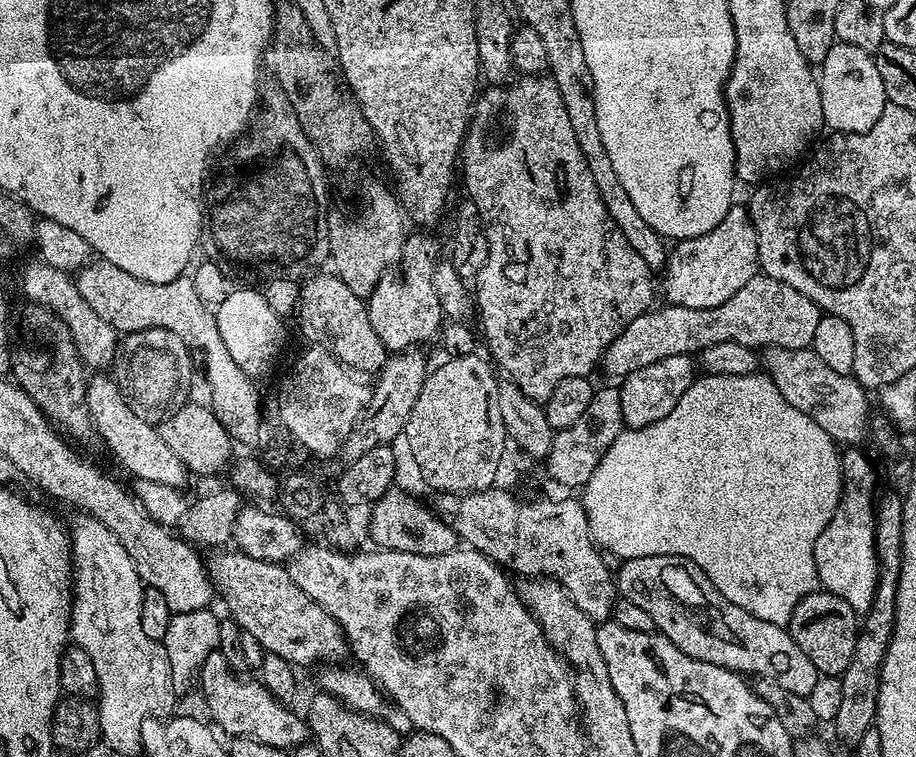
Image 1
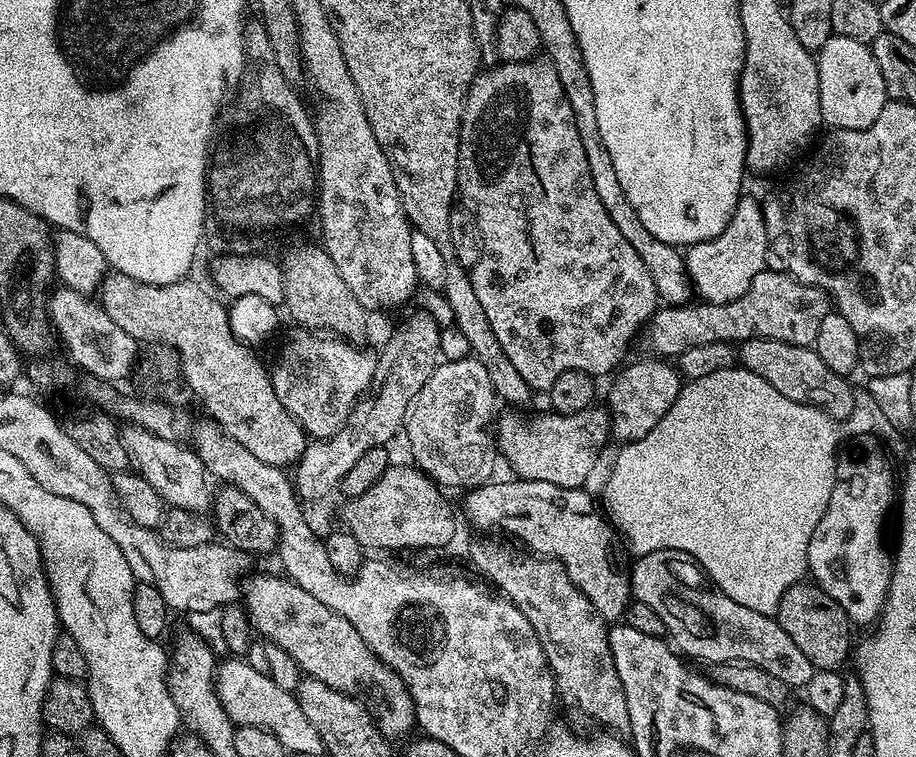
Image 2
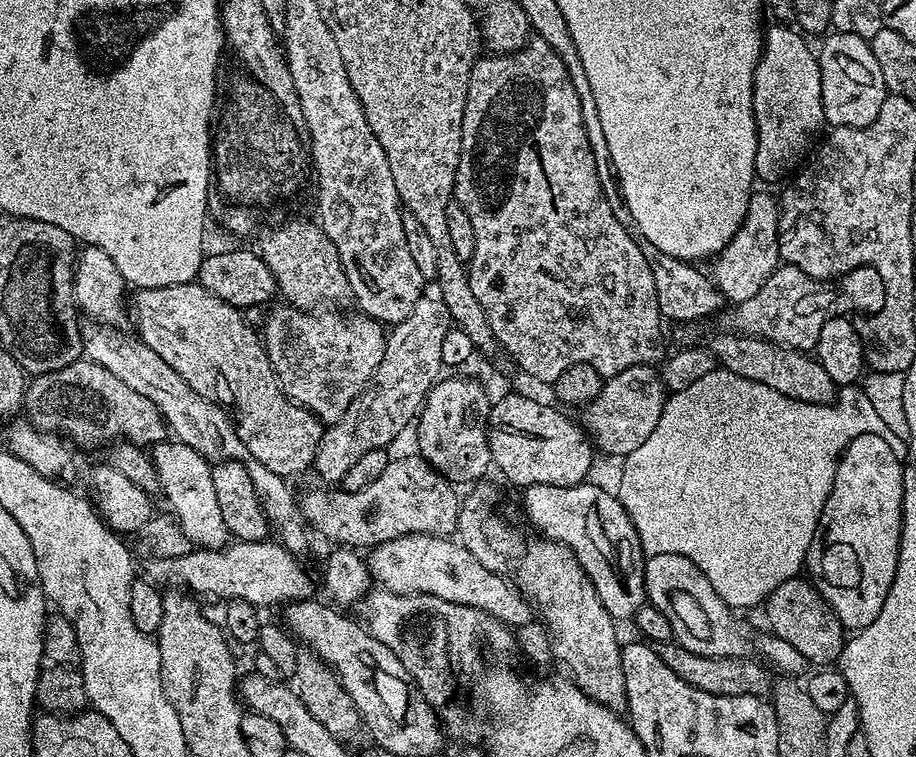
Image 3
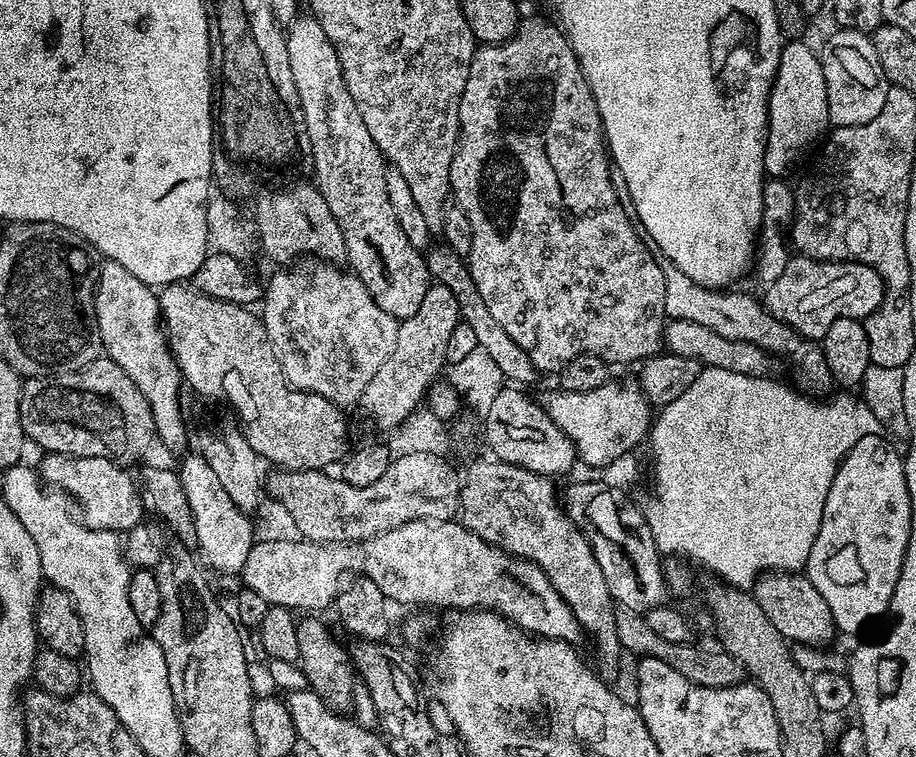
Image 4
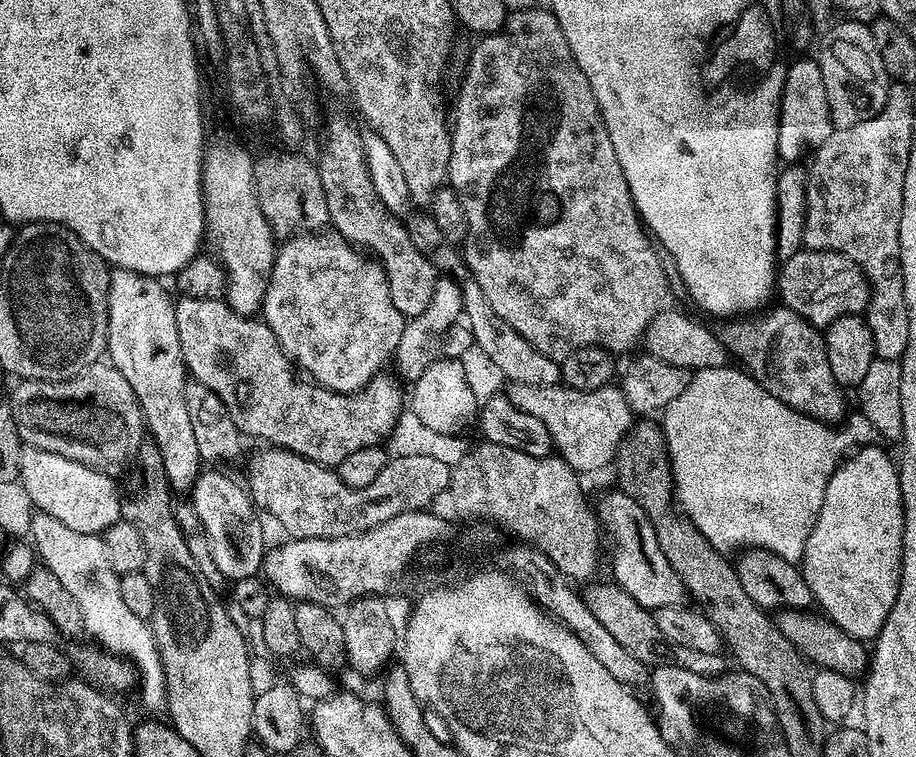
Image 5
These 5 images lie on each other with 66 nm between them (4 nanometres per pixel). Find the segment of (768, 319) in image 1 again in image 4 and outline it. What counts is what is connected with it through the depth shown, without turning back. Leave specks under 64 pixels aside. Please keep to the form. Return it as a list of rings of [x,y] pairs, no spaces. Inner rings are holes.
[[[796,254],[789,259],[786,270],[782,270],[776,281],[763,291],[762,303],[769,314],[789,324],[807,340],[820,342],[838,318],[863,322],[879,310],[884,300],[884,279],[869,264],[850,260],[811,260]]]

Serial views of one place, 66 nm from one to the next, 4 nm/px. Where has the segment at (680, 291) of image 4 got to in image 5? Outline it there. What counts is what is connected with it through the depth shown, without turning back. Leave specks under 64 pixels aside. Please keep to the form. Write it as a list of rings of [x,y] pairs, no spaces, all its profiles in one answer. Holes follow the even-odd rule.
[[[777,306],[773,312],[761,311],[759,314],[749,315],[747,318],[728,318],[718,328],[718,335],[722,346],[733,357],[741,360],[739,363],[758,381],[765,390],[774,394],[778,402],[814,418],[818,422],[829,426],[836,426],[836,423],[843,421],[846,416],[844,412],[845,389],[834,378],[830,371],[830,358],[826,358],[826,342],[824,332],[816,328],[810,322],[796,312],[783,306]]]

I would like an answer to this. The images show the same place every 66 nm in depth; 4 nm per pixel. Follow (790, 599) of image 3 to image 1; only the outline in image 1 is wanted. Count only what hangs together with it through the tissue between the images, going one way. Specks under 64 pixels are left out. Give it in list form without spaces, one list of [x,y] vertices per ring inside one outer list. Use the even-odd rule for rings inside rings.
[[[817,590],[802,597],[788,623],[790,634],[803,653],[814,663],[819,675],[839,676],[852,660],[858,614],[848,602],[833,592]]]

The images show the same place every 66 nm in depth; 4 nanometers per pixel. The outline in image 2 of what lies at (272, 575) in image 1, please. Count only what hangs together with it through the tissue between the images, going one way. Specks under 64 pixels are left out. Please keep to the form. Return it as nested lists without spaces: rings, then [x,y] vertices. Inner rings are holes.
[[[283,575],[251,576],[247,577],[242,588],[242,604],[247,609],[251,627],[257,633],[260,631],[267,643],[282,646],[282,650],[298,662],[305,677],[326,682],[326,686],[350,697],[362,697],[363,703],[370,706],[380,733],[386,738],[404,736],[414,728],[416,705],[404,680],[373,654],[370,646],[362,642],[358,630],[354,630],[342,614],[330,610],[330,606],[322,606],[314,594],[306,594],[302,586]]]

